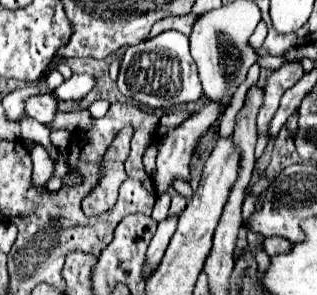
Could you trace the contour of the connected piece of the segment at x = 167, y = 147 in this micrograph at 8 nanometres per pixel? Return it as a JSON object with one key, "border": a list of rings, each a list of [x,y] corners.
{"border":[[[206,104],[200,112],[192,114],[188,120],[184,120],[180,126],[172,128],[164,136],[156,136],[156,176],[154,184],[158,194],[166,192],[166,188],[172,184],[174,178],[188,180],[188,152],[192,152],[192,144],[196,144],[196,136],[208,124],[216,120],[216,104]]]}

